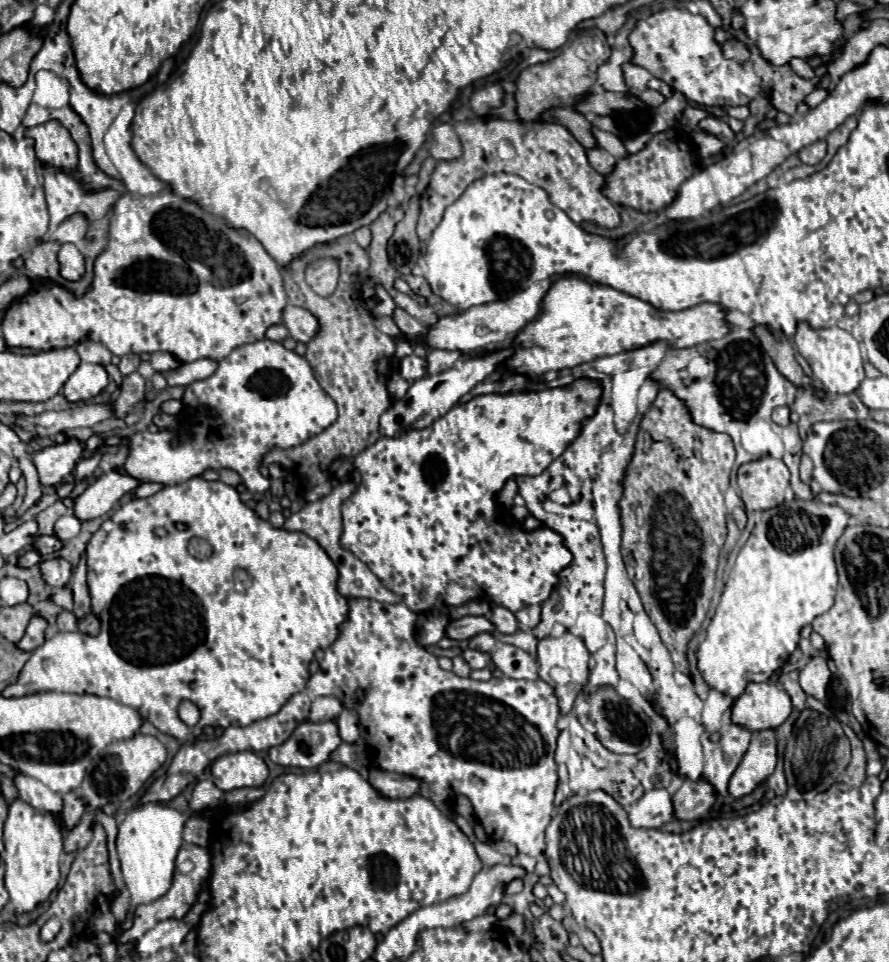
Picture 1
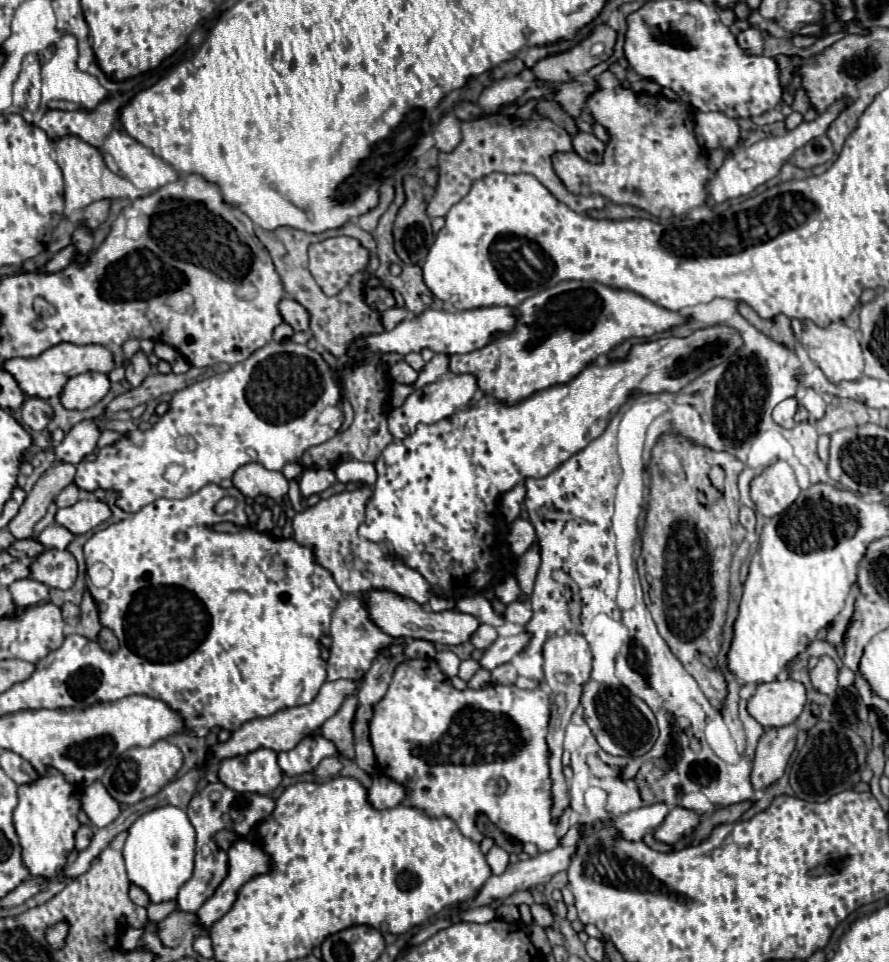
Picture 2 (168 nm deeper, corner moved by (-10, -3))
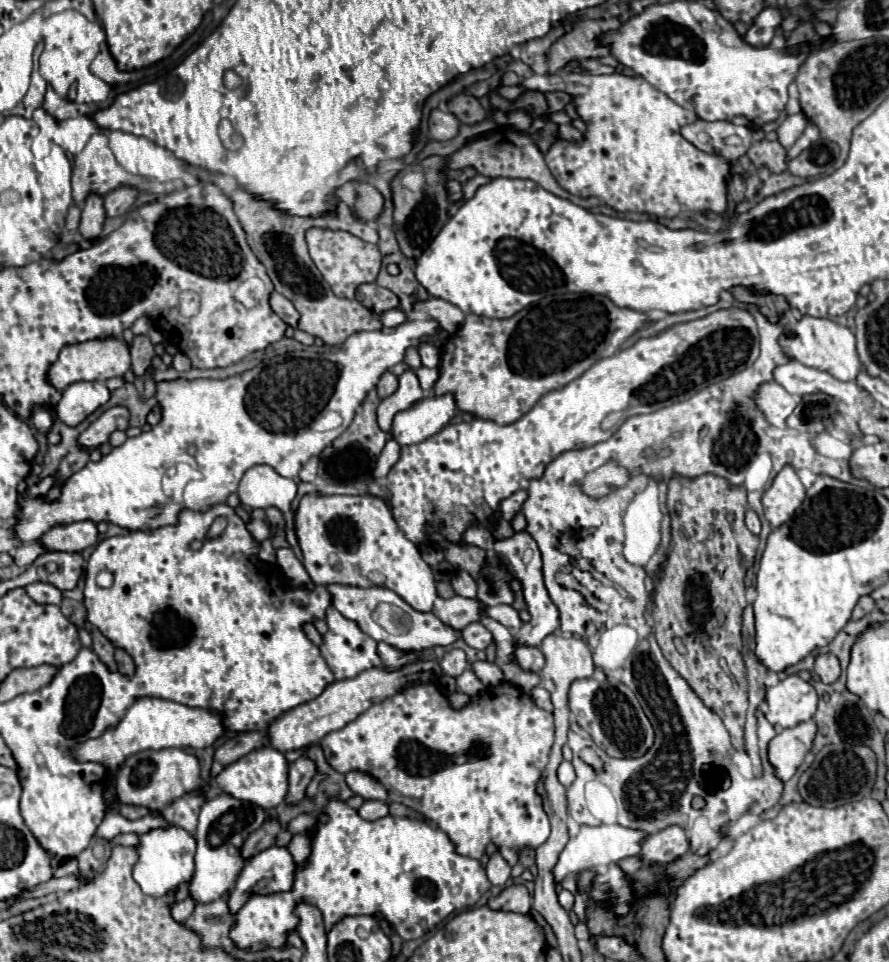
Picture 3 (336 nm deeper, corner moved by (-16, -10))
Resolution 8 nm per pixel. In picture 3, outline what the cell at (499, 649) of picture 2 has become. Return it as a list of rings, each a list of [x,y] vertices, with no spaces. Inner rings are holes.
[[[468,527],[468,531],[464,531],[464,545],[476,545],[476,547],[482,547],[486,551],[496,551],[500,555],[504,555],[504,559],[512,565],[512,569],[516,571],[516,577],[522,585],[522,593],[524,593],[524,601],[526,601],[526,607],[528,607],[528,613],[530,613],[530,621],[526,625],[522,625],[520,633],[516,635],[516,641],[520,645],[540,645],[542,639],[550,633],[554,633],[558,627],[560,627],[560,613],[558,613],[558,607],[552,603],[546,587],[544,587],[544,579],[542,579],[542,559],[540,559],[540,551],[538,551],[538,545],[536,541],[526,533],[526,531],[520,531],[520,533],[514,533],[514,537],[510,539],[494,539],[492,533],[486,529],[486,527]]]

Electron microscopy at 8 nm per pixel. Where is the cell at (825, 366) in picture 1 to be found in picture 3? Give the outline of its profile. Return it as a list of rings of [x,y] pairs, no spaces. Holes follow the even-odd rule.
[[[804,315],[800,321],[784,329],[780,337],[780,347],[784,347],[784,355],[788,355],[788,359],[796,359],[808,367],[826,371],[840,381],[854,381],[862,367],[856,353],[854,333],[848,327],[838,325],[830,319],[816,319],[816,317]]]

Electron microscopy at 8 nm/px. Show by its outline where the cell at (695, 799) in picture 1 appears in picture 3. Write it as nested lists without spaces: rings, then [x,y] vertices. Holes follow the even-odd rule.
[[[668,827],[656,835],[644,839],[644,847],[640,849],[640,859],[646,863],[668,865],[674,863],[690,849],[686,831],[680,827]]]

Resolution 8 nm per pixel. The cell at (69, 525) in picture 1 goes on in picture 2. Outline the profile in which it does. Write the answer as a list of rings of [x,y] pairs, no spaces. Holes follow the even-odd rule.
[[[58,524],[48,526],[36,540],[42,542],[46,548],[56,548],[56,550],[66,550],[66,546],[74,540],[76,536],[70,536],[66,528],[58,528]]]

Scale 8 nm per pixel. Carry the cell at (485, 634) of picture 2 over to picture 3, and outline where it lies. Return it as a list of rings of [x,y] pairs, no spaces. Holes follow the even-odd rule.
[[[470,623],[462,631],[462,639],[474,649],[486,649],[492,641],[492,633],[482,623]]]

